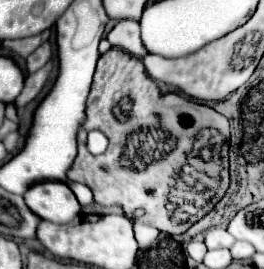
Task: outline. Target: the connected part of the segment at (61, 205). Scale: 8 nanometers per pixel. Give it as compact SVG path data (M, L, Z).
M42 181L32 185L24 193L24 201L40 219L52 223L70 223L82 211L82 205L72 195L70 187L58 181Z

